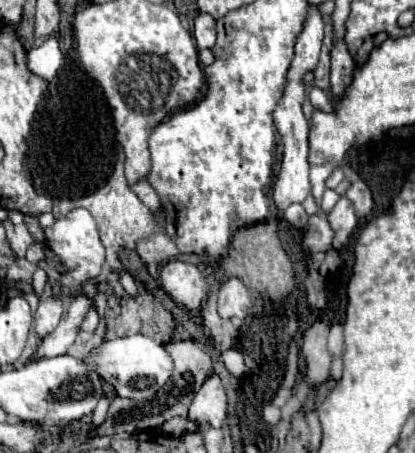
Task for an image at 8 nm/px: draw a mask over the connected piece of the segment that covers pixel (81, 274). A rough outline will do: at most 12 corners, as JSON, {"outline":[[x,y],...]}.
{"outline":[[85,208],[45,230],[73,296],[95,280],[105,248]]}

